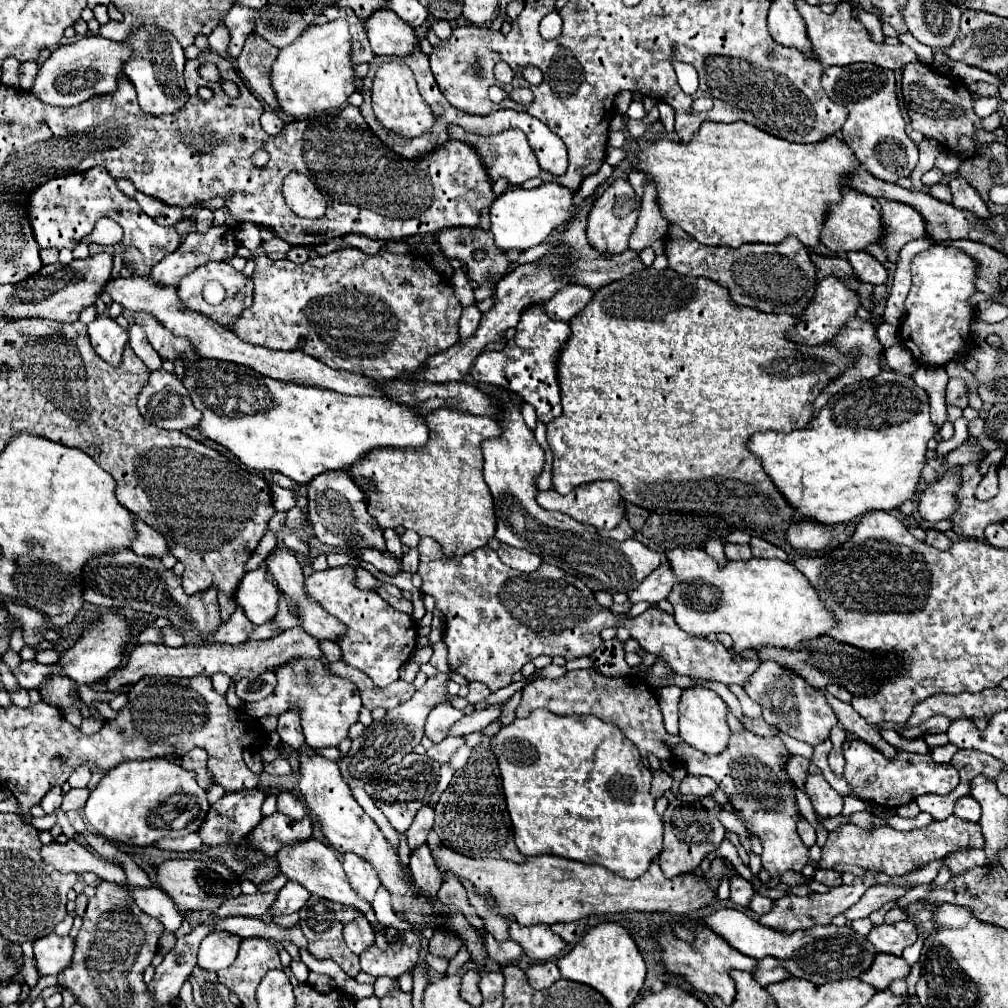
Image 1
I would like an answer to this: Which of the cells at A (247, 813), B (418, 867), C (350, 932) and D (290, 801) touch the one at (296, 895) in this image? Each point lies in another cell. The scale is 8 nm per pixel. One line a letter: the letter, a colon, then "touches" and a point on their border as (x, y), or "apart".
A: apart
B: apart
C: apart
D: apart

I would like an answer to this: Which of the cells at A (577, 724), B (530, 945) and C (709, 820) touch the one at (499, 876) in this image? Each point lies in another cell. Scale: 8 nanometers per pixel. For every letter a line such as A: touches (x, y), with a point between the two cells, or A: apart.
A: touches (595, 864)
B: touches (530, 925)
C: touches (672, 876)

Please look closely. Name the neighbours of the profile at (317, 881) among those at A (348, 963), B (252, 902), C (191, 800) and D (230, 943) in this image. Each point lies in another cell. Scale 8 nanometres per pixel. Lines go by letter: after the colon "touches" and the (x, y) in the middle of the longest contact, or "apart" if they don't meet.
A: touches (338, 902)
B: apart
C: apart
D: apart

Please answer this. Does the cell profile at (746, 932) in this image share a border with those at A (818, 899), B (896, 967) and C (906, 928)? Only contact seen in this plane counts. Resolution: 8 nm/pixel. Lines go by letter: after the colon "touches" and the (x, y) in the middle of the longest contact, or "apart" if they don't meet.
A: touches (793, 931)
B: touches (869, 965)
C: touches (871, 944)

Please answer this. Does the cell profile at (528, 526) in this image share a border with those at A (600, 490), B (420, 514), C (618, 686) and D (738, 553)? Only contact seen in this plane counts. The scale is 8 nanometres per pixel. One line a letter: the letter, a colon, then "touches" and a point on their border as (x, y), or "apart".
A: touches (565, 514)
B: touches (483, 474)
C: apart
D: apart

